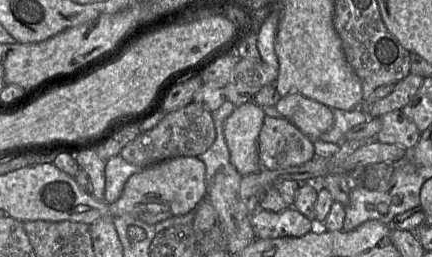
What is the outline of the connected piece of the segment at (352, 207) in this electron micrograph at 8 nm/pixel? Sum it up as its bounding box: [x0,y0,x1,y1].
[344,186,381,231]

